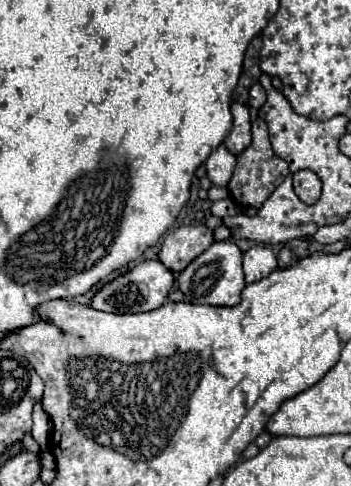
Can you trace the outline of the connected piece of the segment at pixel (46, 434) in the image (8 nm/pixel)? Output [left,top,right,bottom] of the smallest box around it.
[31,400,53,450]

